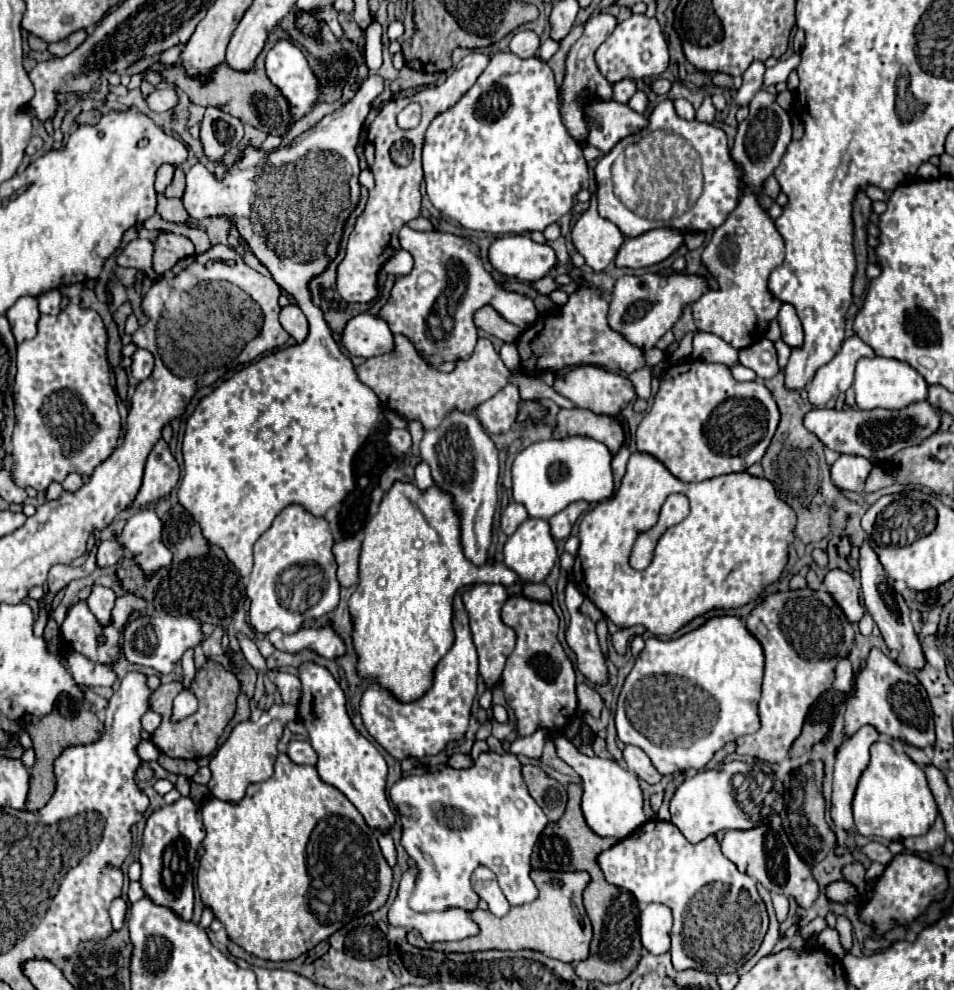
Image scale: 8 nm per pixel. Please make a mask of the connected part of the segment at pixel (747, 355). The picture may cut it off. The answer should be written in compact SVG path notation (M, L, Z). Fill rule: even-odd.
M761 339L755 345L739 351L741 365L753 369L759 379L771 379L779 373L777 365L777 349L771 339Z

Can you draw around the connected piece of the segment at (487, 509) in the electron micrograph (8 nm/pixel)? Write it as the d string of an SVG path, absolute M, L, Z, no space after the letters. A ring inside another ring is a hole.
M453 409L439 427L423 433L421 457L429 465L435 485L453 497L453 507L459 515L461 545L465 557L475 565L485 565L491 543L491 523L497 507L497 447L477 417Z

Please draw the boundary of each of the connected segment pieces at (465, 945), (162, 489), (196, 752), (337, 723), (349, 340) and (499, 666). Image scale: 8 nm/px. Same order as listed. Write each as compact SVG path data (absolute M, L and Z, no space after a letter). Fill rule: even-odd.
M533 871L531 879L539 889L539 897L533 903L511 907L511 911L505 917L495 917L493 913L475 909L471 917L481 929L479 935L455 943L433 943L431 949L443 953L471 953L471 951L487 951L487 949L509 949L509 951L531 949L543 953L545 957L559 959L565 963L579 963L587 959L593 933L591 933L591 921L583 907L583 889L591 881L589 873L587 871L577 871L577 873Z
M159 439L147 457L143 485L141 485L133 505L145 507L161 497L169 495L171 489L177 485L179 477L181 477L179 463L171 455L169 445L163 439Z
M205 661L205 665L201 669L197 669L195 679L191 681L191 691L199 701L199 709L193 715L189 715L187 719L177 721L177 723L171 721L171 715L163 715L159 729L151 735L151 741L161 753L165 753L169 757L197 761L201 757L211 755L217 749L217 739L221 737L221 733L225 731L227 723L233 717L237 693L241 691L241 683L233 671L225 669L223 665L219 665L215 661Z
M303 663L299 665L299 679L301 679L301 699L299 699L299 721L305 725L311 747L317 751L317 771L319 777L337 787L365 817L369 827L387 831L395 823L395 813L389 807L387 793L385 793L385 779L387 779L387 763L381 753L369 743L351 723L345 707L345 693L329 669L317 663Z
M361 313L353 317L347 323L341 341L351 355L365 357L365 359L395 349L395 335L389 329L387 321L371 313Z
M483 583L483 585L473 585L471 589L463 591L461 599L463 605L469 613L471 619L471 631L473 631L473 641L477 645L479 653L479 675L483 677L485 685L491 689L497 685L501 679L501 671L505 667L507 657L515 649L515 631L501 621L501 607L507 601L507 591L503 585L493 585L493 583Z

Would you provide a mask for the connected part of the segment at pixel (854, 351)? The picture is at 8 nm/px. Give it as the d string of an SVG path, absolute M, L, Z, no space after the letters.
M857 335L845 339L839 353L827 365L823 365L815 373L815 379L809 383L807 387L809 401L815 407L825 407L825 403L831 397L845 393L853 383L855 363L861 357L873 357L873 355L875 355L873 349L867 343L863 343Z

